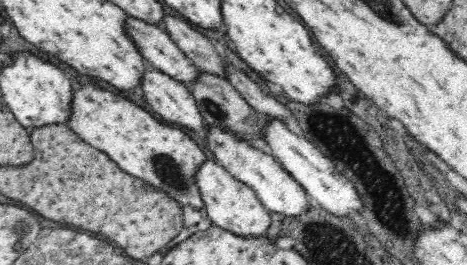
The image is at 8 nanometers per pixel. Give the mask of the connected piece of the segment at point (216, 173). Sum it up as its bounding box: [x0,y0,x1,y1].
[195,159,270,237]

